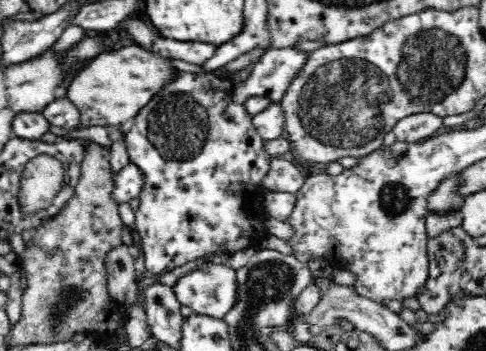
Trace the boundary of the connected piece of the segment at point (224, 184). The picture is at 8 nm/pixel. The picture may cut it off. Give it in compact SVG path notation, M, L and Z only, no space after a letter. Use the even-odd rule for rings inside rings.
M296 47L270 49L255 62L252 73L249 74L246 81L241 83L228 77L216 77L213 72L192 74L190 72L176 71L175 79L163 86L134 117L134 124L125 134L125 143L130 164L134 164L142 172L144 178L144 188L142 188L139 195L140 208L135 213L135 232L137 239L141 240L141 250L148 273L158 274L158 272L164 272L166 268L172 270L177 268L177 266L190 262L190 260L206 258L212 252L224 252L225 250L225 252L234 253L238 252L238 250L244 250L248 246L259 248L260 240L269 236L266 229L266 220L269 216L264 207L266 201L265 196L263 196L266 189L262 187L261 179L263 177L266 178L269 173L271 159L264 155L263 138L257 134L253 126L247 124L246 118L244 118L246 115L244 102L246 102L247 98L257 96L268 97L268 99L278 102L284 96L293 78L297 76L300 69L308 62L310 53Z

